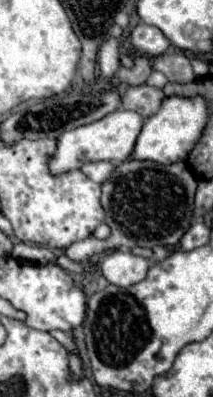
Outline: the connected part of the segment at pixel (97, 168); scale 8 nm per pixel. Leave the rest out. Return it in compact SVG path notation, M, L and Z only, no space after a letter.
M100 161L100 163L86 163L86 165L82 165L80 171L82 171L86 177L90 177L92 181L96 181L96 183L104 183L104 181L110 179L110 175L114 173L114 169L116 169L114 163L110 163L110 161Z

